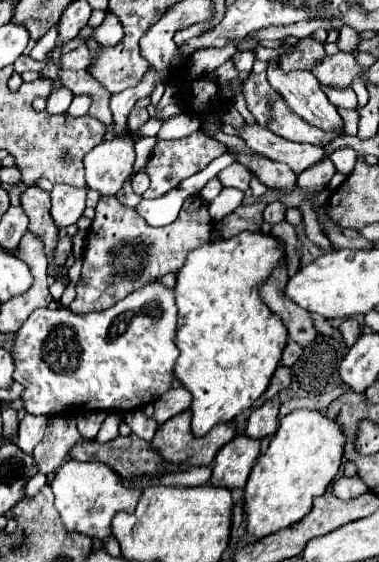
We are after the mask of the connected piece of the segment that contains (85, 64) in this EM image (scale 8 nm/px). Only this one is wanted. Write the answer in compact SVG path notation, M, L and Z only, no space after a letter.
M79 46L73 52L63 54L61 62L63 62L63 68L69 68L69 70L87 70L91 64L91 52L87 46Z

